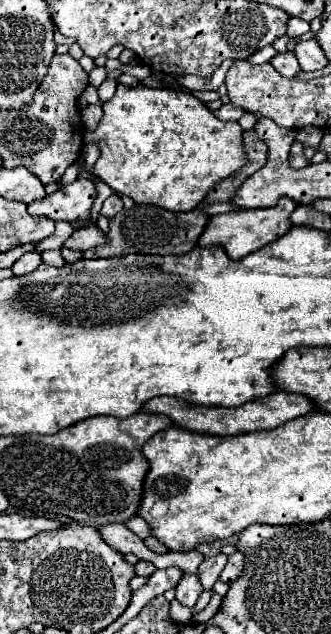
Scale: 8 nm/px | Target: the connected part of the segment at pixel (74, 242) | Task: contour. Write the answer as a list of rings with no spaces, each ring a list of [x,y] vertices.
[[[91,224],[91,226],[85,226],[85,228],[75,230],[65,240],[63,246],[71,248],[71,250],[85,252],[85,250],[91,250],[91,248],[97,248],[97,246],[103,246],[103,244],[107,244],[107,234],[103,230],[99,230],[95,224]]]

